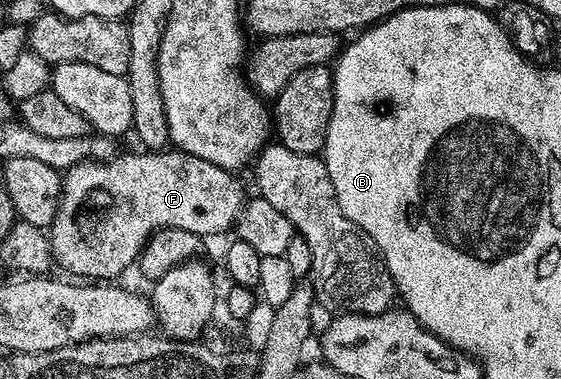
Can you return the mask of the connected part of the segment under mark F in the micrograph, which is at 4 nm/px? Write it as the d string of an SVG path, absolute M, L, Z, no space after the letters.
M177 148L165 152L141 153L119 153L109 161L81 162L65 171L58 211L54 222L48 227L48 237L53 261L70 273L67 275L82 280L118 280L129 266L131 269L137 263L146 241L157 230L171 226L184 228L184 232L207 236L222 234L237 222L244 205L242 182L238 179L241 177Z

